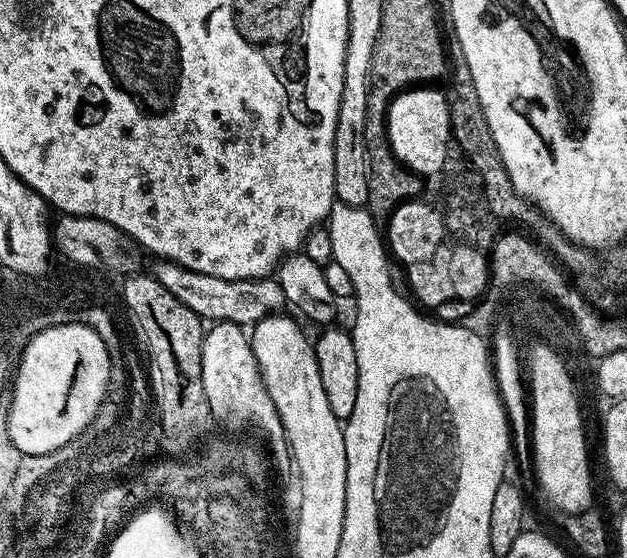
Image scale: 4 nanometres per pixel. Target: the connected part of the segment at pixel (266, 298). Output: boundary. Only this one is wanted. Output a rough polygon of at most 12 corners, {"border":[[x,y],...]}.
{"border":[[149,269],[204,322],[253,327],[284,308],[278,280]]}

